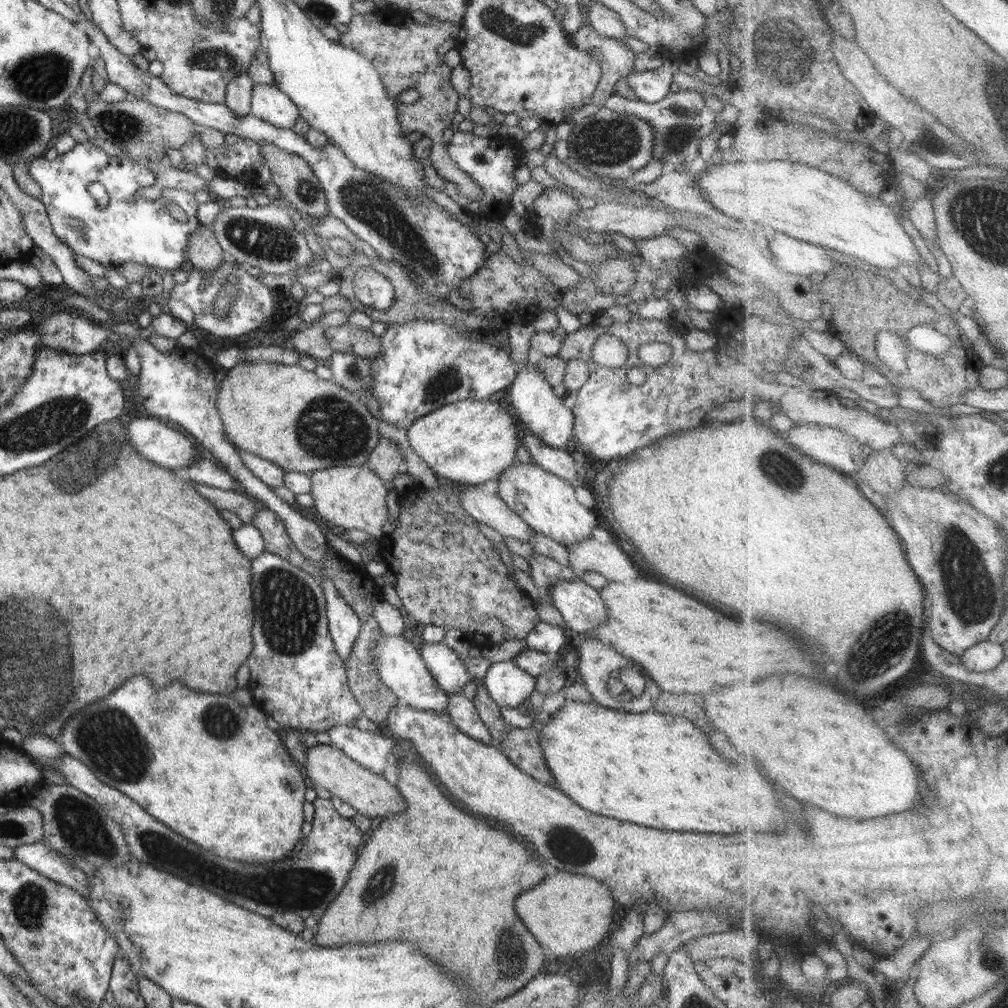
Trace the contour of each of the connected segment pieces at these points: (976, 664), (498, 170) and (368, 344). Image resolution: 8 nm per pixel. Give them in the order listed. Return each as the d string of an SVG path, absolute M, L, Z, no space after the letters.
M991 639L971 648L962 656L963 663L974 672L990 672L1006 659L1005 646L996 644Z
M459 132L452 136L450 144L447 144L448 154L452 160L461 168L480 188L484 190L482 198L471 200L458 191L457 185L452 182L444 181L444 191L454 202L457 202L468 214L478 215L478 217L489 218L492 220L501 219L511 209L511 196L519 185L514 179L514 170L520 166L516 149L500 146L496 142L488 142L486 138L480 138L470 132Z
M347 321L327 323L324 336L332 350L336 352L368 359L374 359L380 355L380 337L368 329L351 325Z

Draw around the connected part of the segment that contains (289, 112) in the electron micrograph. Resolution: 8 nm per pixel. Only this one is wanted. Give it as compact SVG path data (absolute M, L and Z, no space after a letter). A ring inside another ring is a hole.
M274 84L253 85L251 114L284 129L292 129L301 117L298 107Z

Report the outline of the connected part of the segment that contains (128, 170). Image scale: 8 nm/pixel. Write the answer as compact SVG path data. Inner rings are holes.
M89 141L77 143L70 151L63 154L51 154L32 159L28 163L29 175L40 185L49 221L54 228L55 235L66 243L75 254L87 256L106 267L119 267L124 262L136 262L146 266L155 267L163 272L176 272L186 262L187 246L190 235L199 227L196 217L199 203L194 195L184 189L163 188L163 199L139 198L137 190L142 187L151 187L157 181L153 170L146 165L133 163L126 157L110 156ZM100 182L107 190L109 203L105 208L98 207L98 202L88 193L88 184ZM165 202L178 203L188 217L187 222L180 222L172 217L166 210ZM69 218L78 218L83 231L71 227Z

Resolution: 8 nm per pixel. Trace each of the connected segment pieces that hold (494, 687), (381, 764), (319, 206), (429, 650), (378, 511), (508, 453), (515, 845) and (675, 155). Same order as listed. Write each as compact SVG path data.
M512 659L491 664L482 680L490 698L501 708L517 708L528 701L537 681L535 676L518 668Z
M346 725L329 726L325 732L330 736L332 746L339 748L346 756L349 756L355 763L361 767L367 768L376 774L382 775L386 770L388 760L394 757L393 746L397 744L396 739L388 738L378 732L368 732Z
M266 142L261 144L261 153L267 168L270 168L272 182L289 200L291 206L295 207L306 218L316 217L320 219L328 214L324 191L307 160L296 153L288 152L274 144L266 144Z
M421 642L420 656L438 686L448 693L460 693L467 682L473 681L458 654L444 642Z
M365 465L325 468L310 473L314 508L322 518L345 530L360 530L379 541L385 538L382 529L389 522L386 496L387 485L376 473Z
M466 399L444 405L417 418L407 431L407 437L411 449L443 481L476 486L496 480L505 468L518 462L519 424L512 409L502 402Z
M417 758L408 764L399 759L398 765L400 778L395 786L404 797L408 810L384 818L374 832L367 834L368 842L358 852L356 866L352 868L348 881L324 914L317 918L316 936L311 942L334 948L344 944L408 940L416 944L424 956L430 956L436 964L466 984L472 994L472 1004L486 1007L486 1004L506 998L526 986L542 968L542 946L518 920L514 900L518 894L544 880L546 874L540 868L540 860L530 852L534 849L522 844L517 836L510 838L508 834L490 828L446 800L423 761Z
M680 89L676 93L669 92L660 102L650 104L640 99L630 100L615 92L605 104L606 108L617 113L635 114L649 123L654 135L653 158L663 160L667 169L684 172L699 155L699 144L704 136L708 136L717 128L717 113L712 111L704 101L701 91Z

